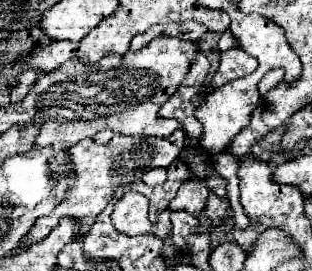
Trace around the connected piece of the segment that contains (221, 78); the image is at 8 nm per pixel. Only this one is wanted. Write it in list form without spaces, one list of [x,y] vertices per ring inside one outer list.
[[[229,49],[225,53],[221,53],[219,69],[213,75],[211,83],[207,85],[207,89],[203,89],[203,93],[199,93],[201,99],[205,95],[209,95],[213,89],[219,89],[219,87],[223,87],[223,85],[227,85],[227,83],[231,83],[235,79],[241,79],[241,77],[253,73],[255,69],[257,69],[255,57],[247,55],[243,49]]]

